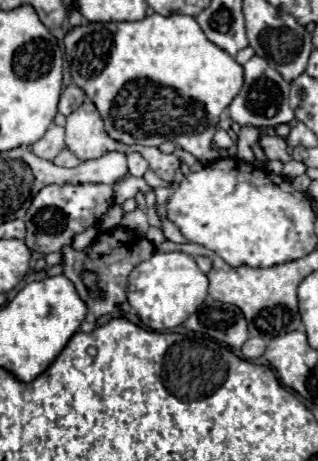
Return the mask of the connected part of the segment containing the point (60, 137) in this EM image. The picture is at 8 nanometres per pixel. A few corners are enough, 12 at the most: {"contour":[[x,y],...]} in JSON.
{"contour":[[50,125],[32,145],[40,159],[52,161],[64,147],[64,127]]}

